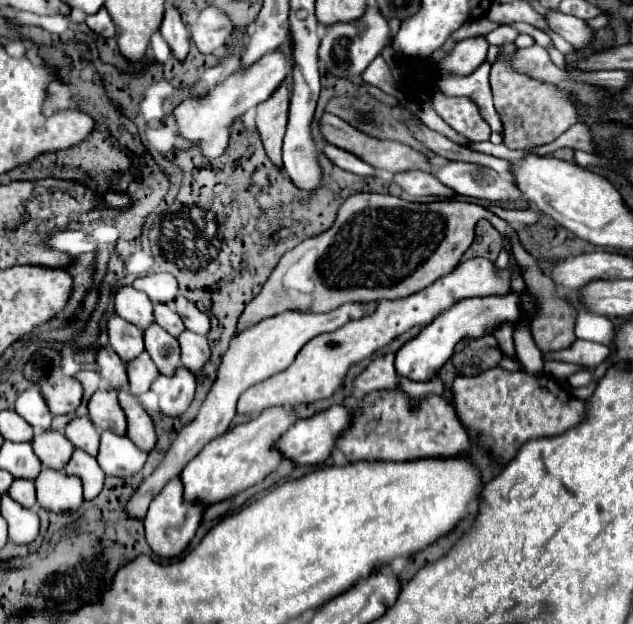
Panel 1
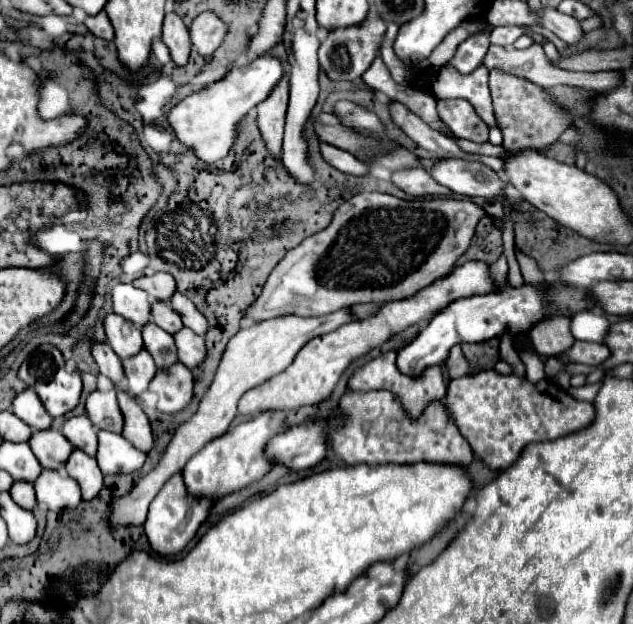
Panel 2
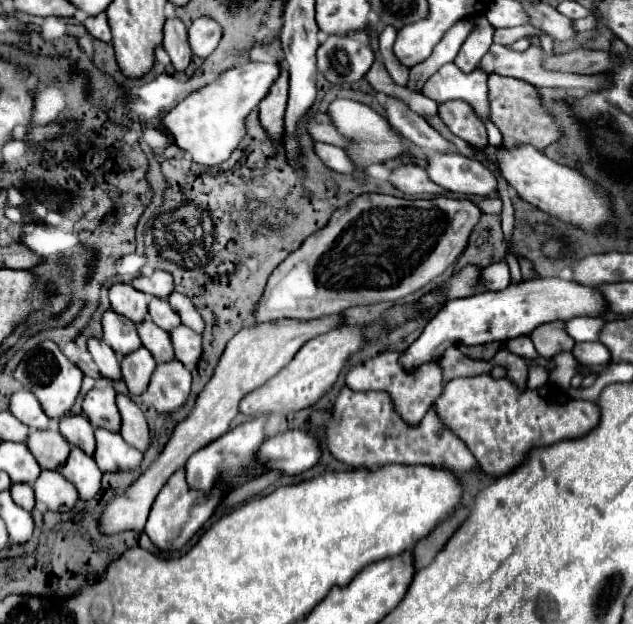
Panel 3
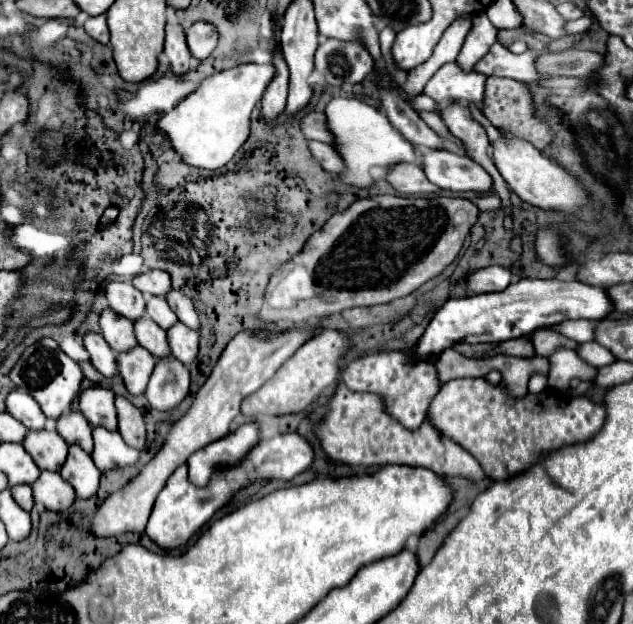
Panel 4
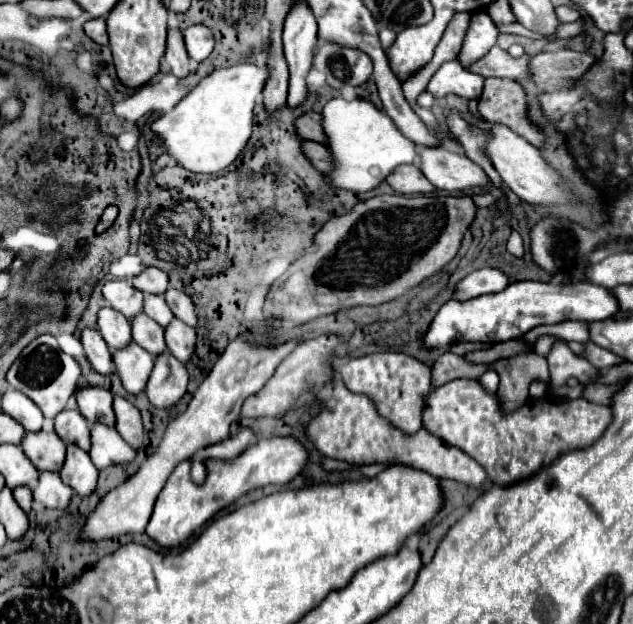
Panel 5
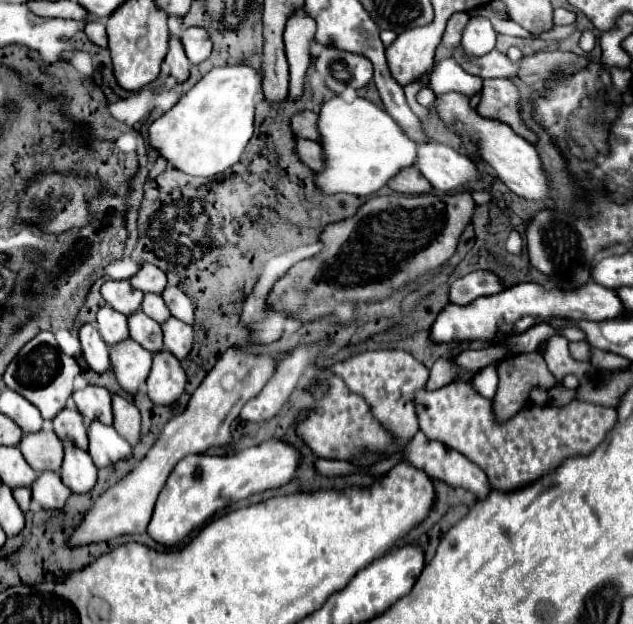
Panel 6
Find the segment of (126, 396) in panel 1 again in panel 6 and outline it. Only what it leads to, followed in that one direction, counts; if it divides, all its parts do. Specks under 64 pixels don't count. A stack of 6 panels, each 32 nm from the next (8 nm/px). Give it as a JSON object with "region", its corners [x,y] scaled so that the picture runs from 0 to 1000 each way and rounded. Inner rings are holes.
{"region":[[[193,635],[177,638],[177,657],[180,657],[180,686],[183,692],[205,712],[221,712],[221,660],[218,654],[202,644]]]}

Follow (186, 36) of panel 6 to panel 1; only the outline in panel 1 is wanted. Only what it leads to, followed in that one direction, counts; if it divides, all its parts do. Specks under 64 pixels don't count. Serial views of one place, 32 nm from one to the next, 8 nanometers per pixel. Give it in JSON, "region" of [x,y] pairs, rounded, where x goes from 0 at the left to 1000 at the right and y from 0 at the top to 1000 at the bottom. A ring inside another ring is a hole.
{"region":[[[329,10],[316,19],[313,38],[303,45],[303,64],[319,87],[335,87],[351,77],[370,51],[370,38],[357,19]]]}

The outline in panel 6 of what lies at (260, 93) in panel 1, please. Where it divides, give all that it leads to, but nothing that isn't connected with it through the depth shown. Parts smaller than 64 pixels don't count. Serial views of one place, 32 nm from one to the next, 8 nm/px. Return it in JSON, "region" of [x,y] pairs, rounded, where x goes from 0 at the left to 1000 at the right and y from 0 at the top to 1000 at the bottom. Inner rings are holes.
{"region":[[[376,103],[376,106],[357,106],[357,109],[338,109],[335,115],[329,115],[303,144],[297,144],[281,167],[256,183],[246,196],[240,196],[237,202],[237,231],[243,237],[253,240],[253,247],[259,253],[265,253],[265,260],[303,282],[341,282],[348,276],[354,276],[357,269],[370,266],[392,224],[398,221],[401,212],[401,170],[404,160],[414,147],[414,109],[398,109],[392,103]]]}

